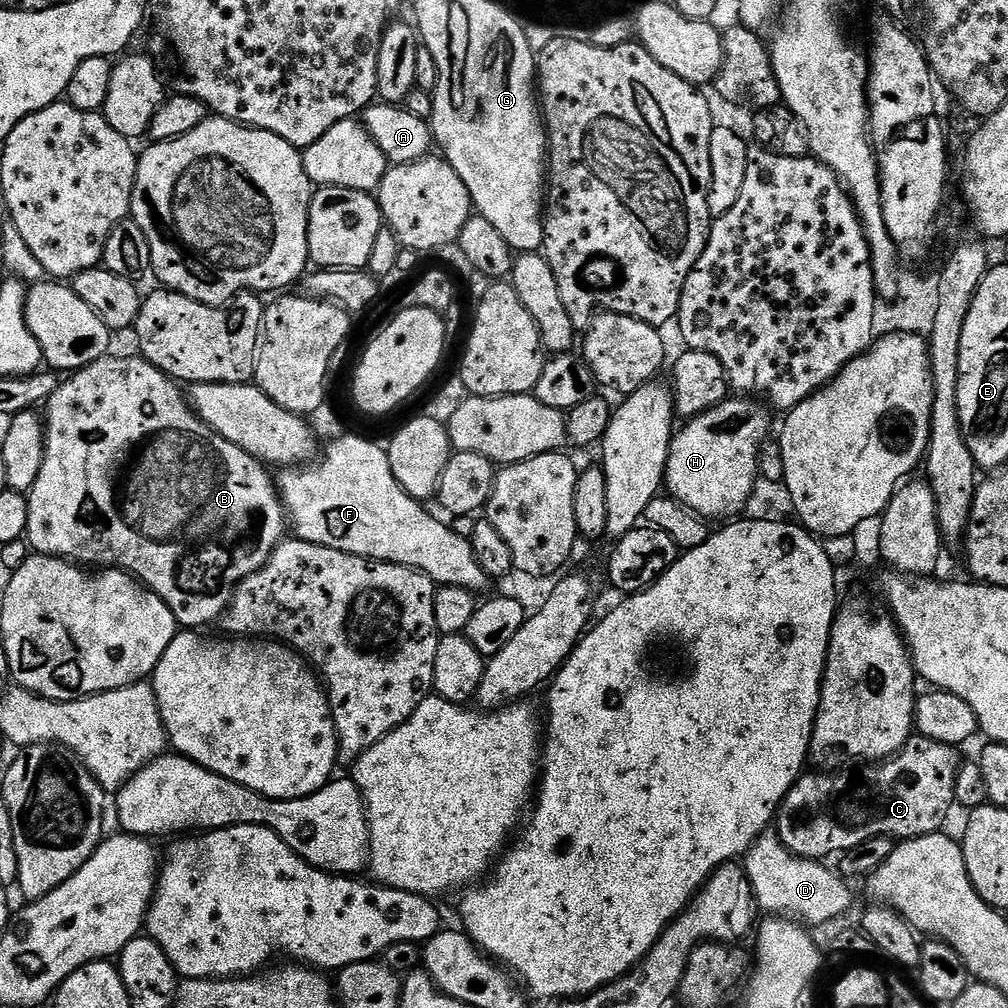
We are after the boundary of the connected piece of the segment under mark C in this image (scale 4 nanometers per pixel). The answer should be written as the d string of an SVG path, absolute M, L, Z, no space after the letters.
M916 734L895 756L880 763L865 763L861 772L836 772L833 776L823 776L820 772L809 771L801 775L796 785L785 794L774 821L775 835L795 856L824 862L875 836L890 836L903 842L941 831L944 815L956 804L954 786L962 763L962 757L956 752L959 751L953 745L939 744Z

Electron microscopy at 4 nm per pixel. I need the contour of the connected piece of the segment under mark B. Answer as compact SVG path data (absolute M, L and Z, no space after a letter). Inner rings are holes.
M109 354L71 373L46 402L47 408L42 470L38 470L38 482L34 482L32 489L26 493L26 539L31 551L41 556L59 556L69 562L95 566L100 570L119 568L131 574L145 588L164 599L166 606L170 606L170 610L176 615L177 625L185 629L200 630L203 629L203 624L210 623L215 616L216 619L223 617L228 605L232 603L232 593L236 585L247 576L253 576L286 536L284 501L280 499L274 476L268 473L271 471L246 450L234 446L234 442L226 442L226 438L203 424L188 404L181 385L164 372L159 372L151 362L139 354Z

